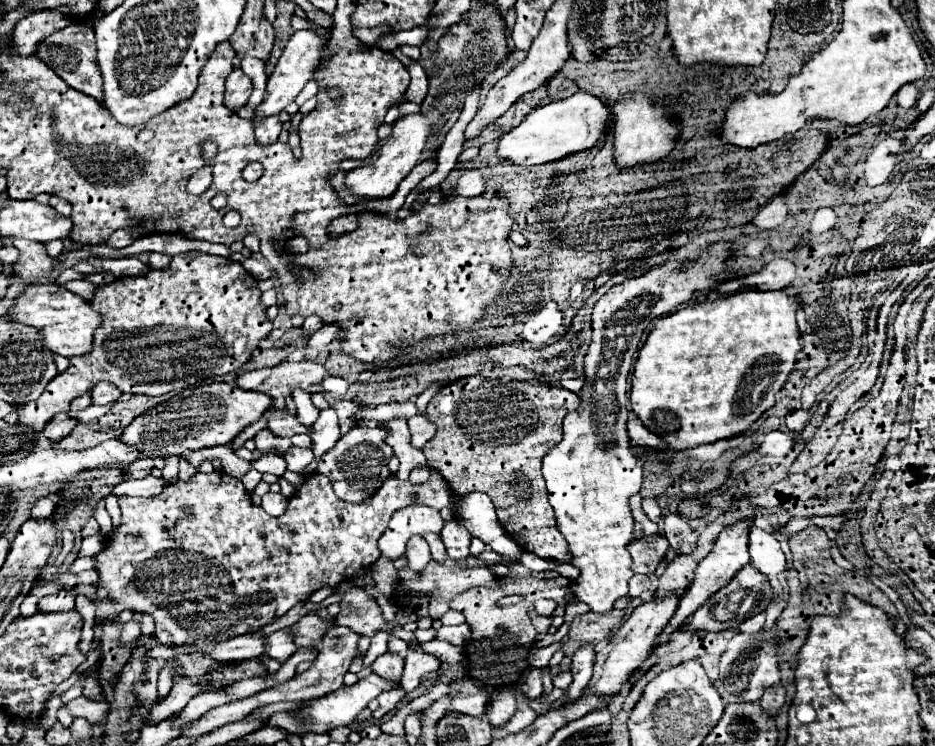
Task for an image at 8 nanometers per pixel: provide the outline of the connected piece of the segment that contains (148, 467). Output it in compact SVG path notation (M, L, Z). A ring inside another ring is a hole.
M138 458L130 466L128 472L123 474L124 479L140 479L149 475L154 469L154 462L151 458Z

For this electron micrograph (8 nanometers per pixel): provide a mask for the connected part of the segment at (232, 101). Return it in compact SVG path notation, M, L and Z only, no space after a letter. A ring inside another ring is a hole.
M232 70L232 74L226 78L226 92L224 92L224 104L230 108L230 110L240 110L248 98L250 98L250 92L252 92L252 82L250 78L240 70Z

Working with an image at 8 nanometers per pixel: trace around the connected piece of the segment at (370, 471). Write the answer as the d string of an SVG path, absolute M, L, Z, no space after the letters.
M358 422L348 434L344 434L336 446L324 452L318 460L318 472L328 476L330 482L346 482L346 492L338 492L336 496L346 502L362 502L374 494L374 490L386 480L390 474L388 460L392 456L392 448L386 444L386 428L382 426L368 426Z

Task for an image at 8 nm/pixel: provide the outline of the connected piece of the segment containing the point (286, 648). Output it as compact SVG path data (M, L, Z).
M282 630L266 636L264 648L266 648L266 654L270 658L276 658L278 662L288 660L296 652L296 644L292 642L292 636L288 636L288 632L282 632Z

